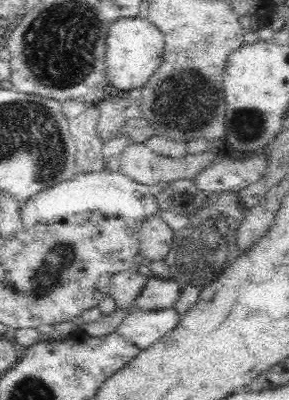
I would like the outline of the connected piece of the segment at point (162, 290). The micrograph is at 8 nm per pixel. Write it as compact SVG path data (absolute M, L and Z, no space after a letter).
M150 276L144 290L132 301L131 308L143 310L156 310L172 307L183 287L175 280L168 278L156 278Z

